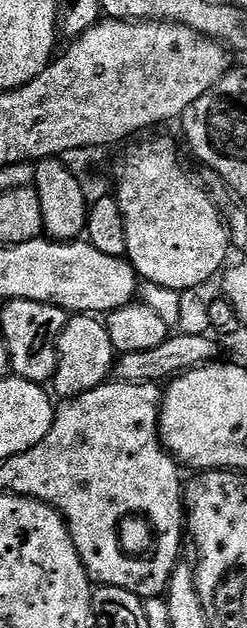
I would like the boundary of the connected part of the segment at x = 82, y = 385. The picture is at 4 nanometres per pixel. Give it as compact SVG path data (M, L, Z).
M93 314L70 315L57 343L57 369L51 381L52 391L61 398L87 394L89 390L106 383L114 368L115 353L111 346L111 334L107 334L104 323Z

